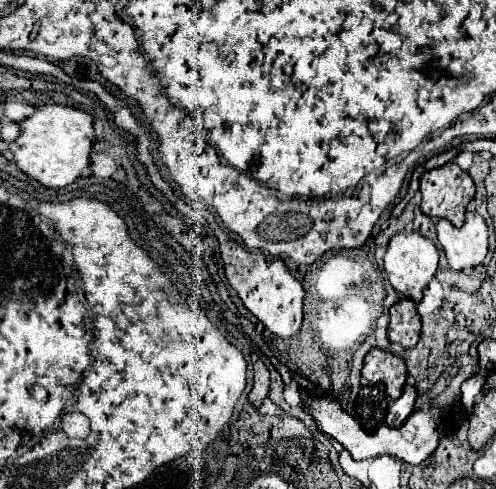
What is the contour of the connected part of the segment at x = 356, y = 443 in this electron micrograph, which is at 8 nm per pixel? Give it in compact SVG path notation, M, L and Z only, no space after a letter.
M308 393L308 399L304 403L304 411L308 411L312 415L312 419L316 421L318 429L326 435L332 435L344 449L348 449L348 453L360 461L360 459L372 459L372 457L380 457L380 455L390 455L396 457L408 465L420 465L424 463L438 447L440 439L446 435L448 423L452 419L452 413L460 413L466 411L464 405L460 403L460 399L456 399L448 409L438 409L438 407L430 407L426 411L418 409L412 413L410 419L406 419L406 423L398 429L392 429L388 425L380 425L374 431L366 431L352 415L348 415L346 411L342 411L340 403L324 393L324 395L316 395L316 393Z

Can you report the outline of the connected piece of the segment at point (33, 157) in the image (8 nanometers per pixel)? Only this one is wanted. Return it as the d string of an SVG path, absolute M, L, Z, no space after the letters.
M44 105L34 115L20 121L20 135L10 143L14 163L32 179L48 189L70 185L90 163L94 145L92 117L74 107Z

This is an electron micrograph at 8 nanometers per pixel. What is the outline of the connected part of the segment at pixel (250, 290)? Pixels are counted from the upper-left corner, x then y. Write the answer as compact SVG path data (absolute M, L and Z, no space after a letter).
M210 221L210 227L216 229L214 235L220 243L220 257L224 263L226 279L242 299L244 307L276 337L288 339L296 335L302 323L302 299L304 299L304 289L300 281L286 269L286 265L280 259L274 259L274 257L270 259L270 257L264 257L262 253L250 253L242 249L242 245L230 239L230 235L222 227L218 227L214 221Z

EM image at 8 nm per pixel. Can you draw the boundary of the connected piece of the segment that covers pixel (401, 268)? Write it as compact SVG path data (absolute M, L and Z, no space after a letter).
M416 231L400 233L390 239L388 251L384 255L384 271L386 271L388 281L392 283L394 291L402 293L404 297L408 297L412 301L420 301L422 291L430 283L430 279L434 277L436 269L438 269L438 251L430 239L422 237Z

